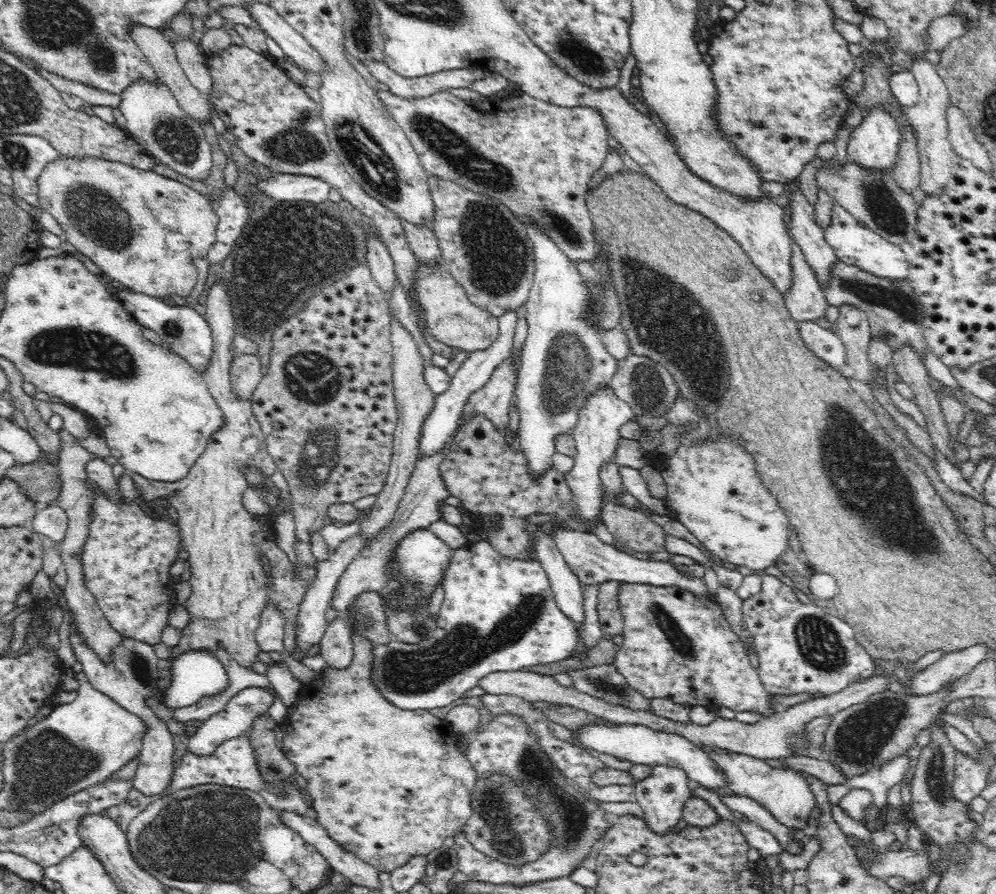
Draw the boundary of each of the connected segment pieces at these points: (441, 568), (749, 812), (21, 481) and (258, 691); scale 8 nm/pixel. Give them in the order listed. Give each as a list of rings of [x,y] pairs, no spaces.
[[[428,529],[415,530],[408,534],[399,542],[394,554],[388,558],[387,571],[393,587],[385,596],[385,606],[394,613],[416,614],[420,610],[428,612],[435,590],[443,588],[448,578],[455,550]]]
[[[734,794],[732,796],[723,796],[721,799],[722,803],[735,814],[758,824],[758,826],[765,828],[765,830],[771,832],[774,836],[778,836],[780,833],[790,833],[790,830],[782,825],[776,817],[772,816],[770,811],[751,798]]]
[[[32,462],[18,463],[6,472],[6,478],[17,482],[30,500],[38,505],[38,509],[56,504],[62,492],[60,468],[51,464]]]
[[[249,688],[228,700],[226,710],[215,715],[205,721],[202,721],[202,728],[198,730],[198,734],[194,738],[188,740],[188,748],[190,753],[206,756],[212,754],[220,745],[227,740],[233,738],[246,737],[249,732],[256,728],[256,721],[266,715],[271,716],[270,707],[274,704],[276,698],[279,697],[275,690],[263,688]]]

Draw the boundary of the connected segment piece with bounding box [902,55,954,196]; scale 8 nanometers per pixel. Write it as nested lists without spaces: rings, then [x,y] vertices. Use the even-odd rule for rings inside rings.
[[[920,55],[912,65],[912,74],[918,82],[920,89],[920,103],[916,103],[913,107],[903,107],[903,122],[911,124],[917,136],[917,145],[919,146],[921,155],[921,183],[920,188],[929,195],[940,194],[942,188],[946,186],[946,182],[950,180],[950,172],[952,172],[952,164],[954,162],[954,152],[950,150],[950,141],[948,140],[948,121],[946,111],[951,103],[948,86],[944,83],[944,79],[936,70],[936,64],[931,63]]]

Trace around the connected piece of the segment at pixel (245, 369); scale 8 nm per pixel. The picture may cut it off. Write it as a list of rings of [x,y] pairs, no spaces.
[[[256,354],[236,356],[236,360],[231,364],[232,386],[241,398],[250,400],[263,376],[262,361]]]

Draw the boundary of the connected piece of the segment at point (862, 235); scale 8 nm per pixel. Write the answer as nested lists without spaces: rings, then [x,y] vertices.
[[[834,203],[832,208],[832,224],[824,230],[828,244],[834,249],[837,260],[852,266],[858,266],[870,274],[887,279],[906,279],[909,273],[908,261],[906,260],[901,245],[890,242],[888,239],[876,234],[871,228],[856,220],[842,206]]]

